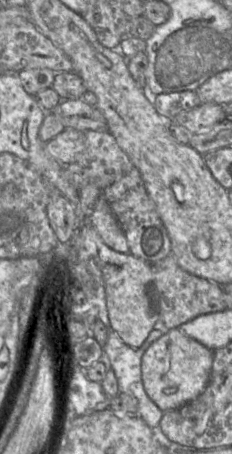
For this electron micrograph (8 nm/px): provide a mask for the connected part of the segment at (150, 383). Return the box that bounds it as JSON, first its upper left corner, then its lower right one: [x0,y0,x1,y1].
[141,328,213,411]

